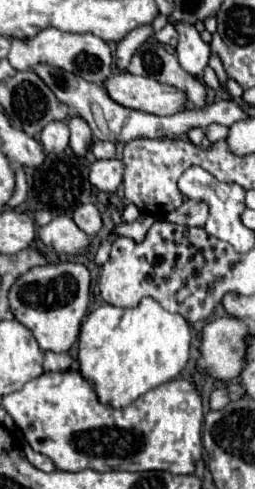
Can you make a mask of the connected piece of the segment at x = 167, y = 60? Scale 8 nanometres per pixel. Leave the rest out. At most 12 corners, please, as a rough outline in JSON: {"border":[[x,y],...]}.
{"border":[[157,41],[135,51],[127,71],[187,95],[187,111],[205,107],[207,87],[181,69]]}

